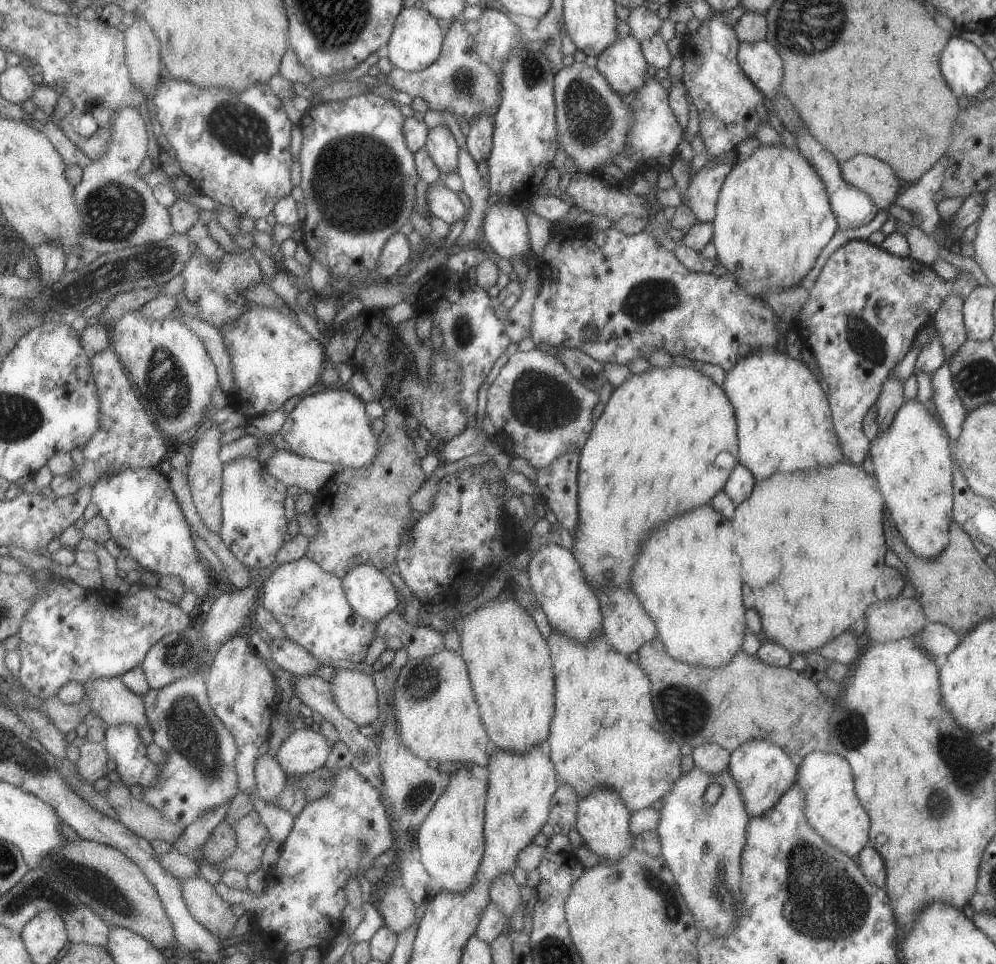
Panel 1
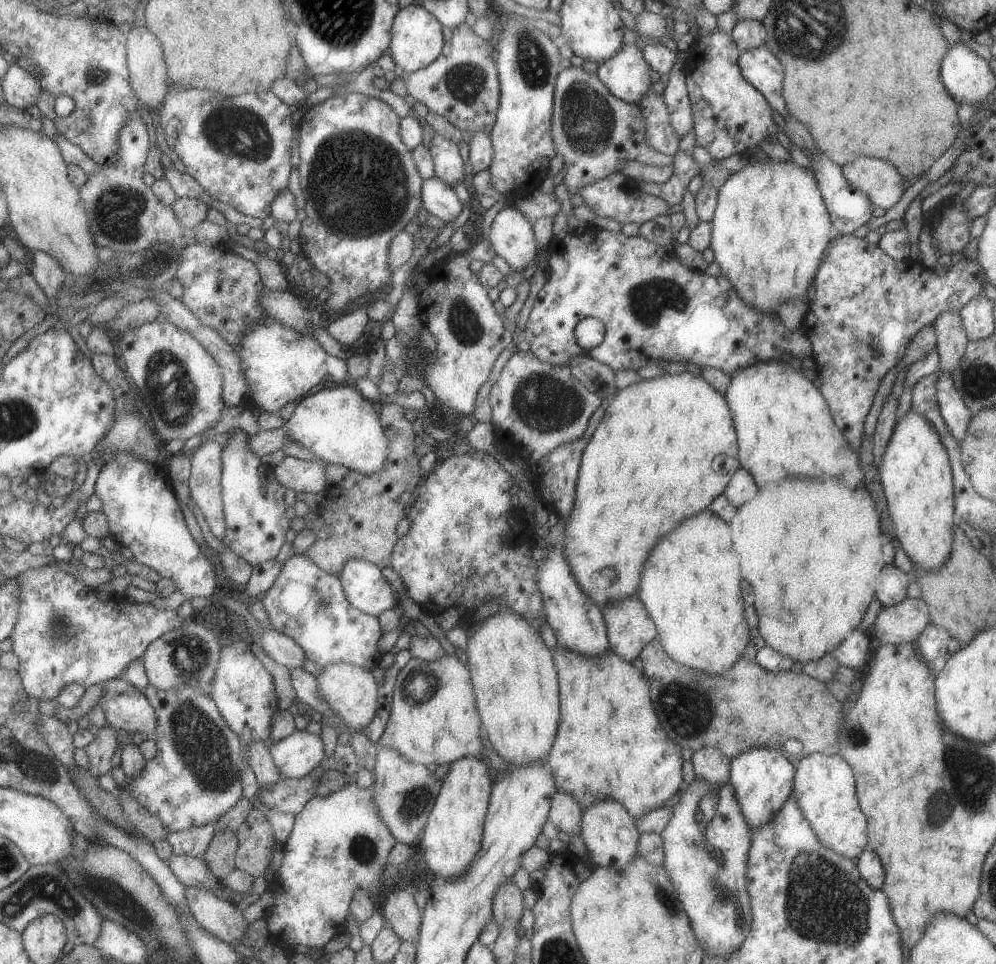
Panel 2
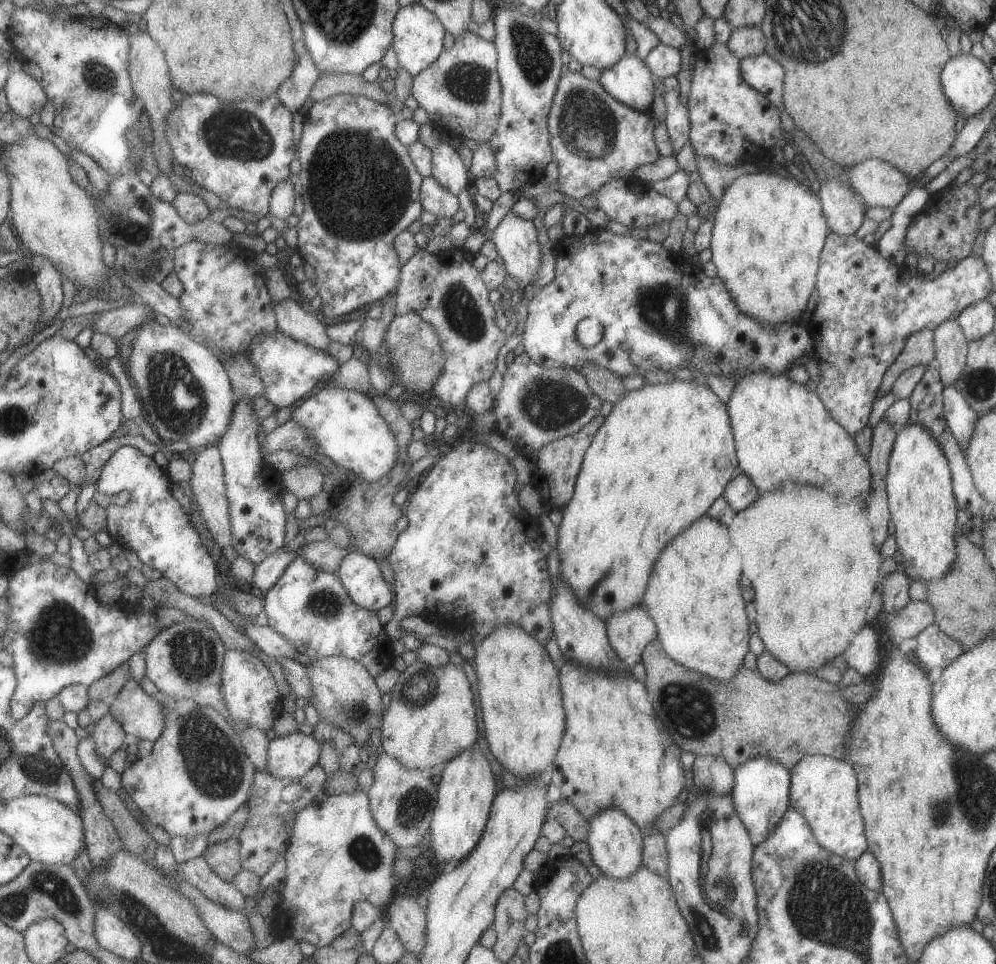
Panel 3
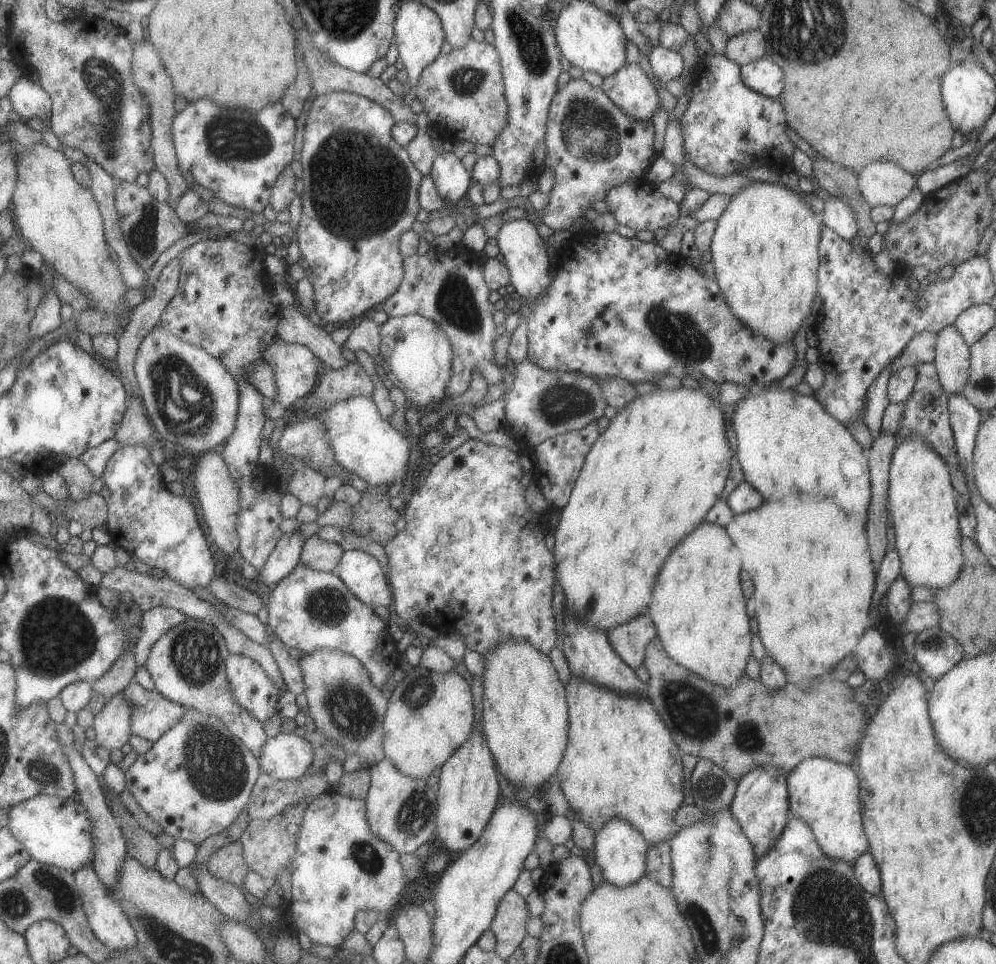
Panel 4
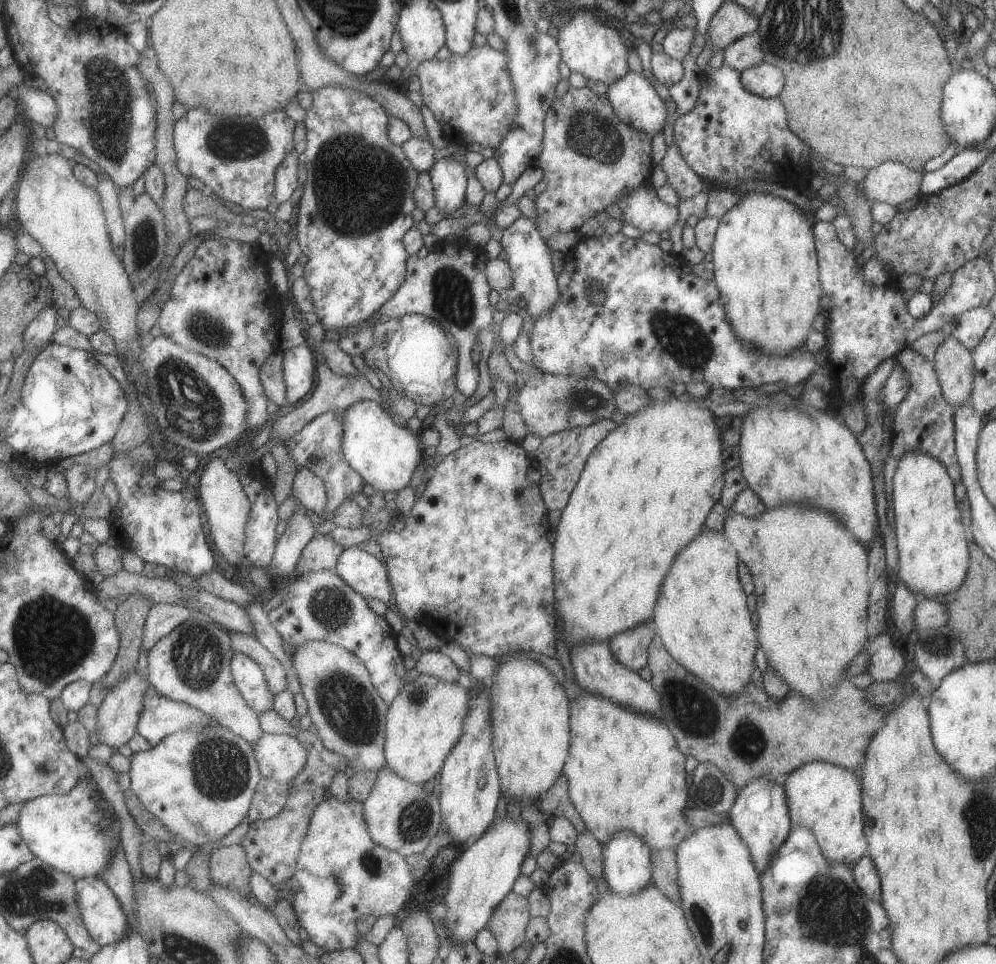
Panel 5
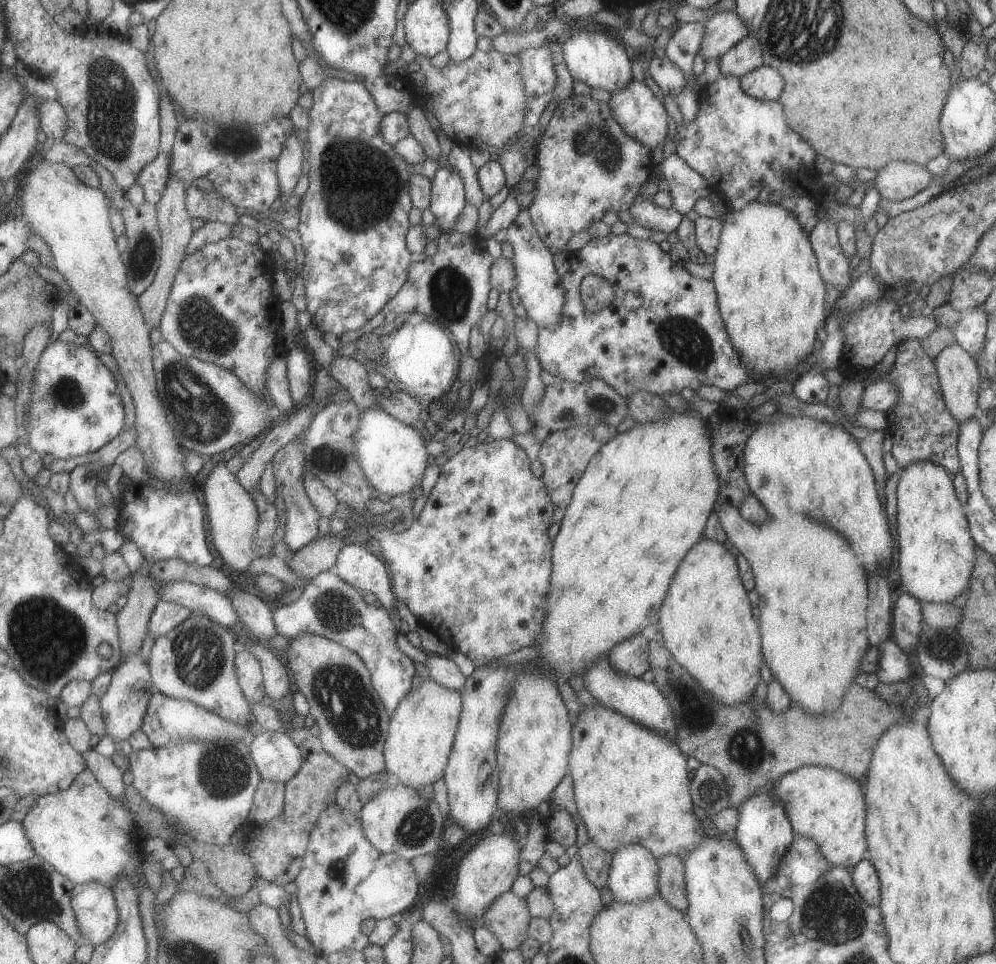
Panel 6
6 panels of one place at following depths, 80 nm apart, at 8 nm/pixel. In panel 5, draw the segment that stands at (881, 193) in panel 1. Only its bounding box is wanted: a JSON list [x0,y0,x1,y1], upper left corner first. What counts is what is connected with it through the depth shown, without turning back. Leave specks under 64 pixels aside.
[859,161,923,208]

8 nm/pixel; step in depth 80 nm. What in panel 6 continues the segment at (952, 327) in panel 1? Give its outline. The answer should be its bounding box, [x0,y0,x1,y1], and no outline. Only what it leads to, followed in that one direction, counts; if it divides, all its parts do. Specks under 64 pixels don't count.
[933,343,980,423]

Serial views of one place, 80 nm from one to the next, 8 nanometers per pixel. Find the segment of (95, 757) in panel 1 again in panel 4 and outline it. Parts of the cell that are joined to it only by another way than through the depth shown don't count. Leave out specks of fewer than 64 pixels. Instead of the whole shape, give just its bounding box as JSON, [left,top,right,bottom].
[92,691,132,751]

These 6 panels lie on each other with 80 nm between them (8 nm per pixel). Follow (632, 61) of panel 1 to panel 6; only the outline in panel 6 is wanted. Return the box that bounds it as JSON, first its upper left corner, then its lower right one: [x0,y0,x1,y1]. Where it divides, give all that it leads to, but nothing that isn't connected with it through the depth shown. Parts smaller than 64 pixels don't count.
[608,81,668,152]

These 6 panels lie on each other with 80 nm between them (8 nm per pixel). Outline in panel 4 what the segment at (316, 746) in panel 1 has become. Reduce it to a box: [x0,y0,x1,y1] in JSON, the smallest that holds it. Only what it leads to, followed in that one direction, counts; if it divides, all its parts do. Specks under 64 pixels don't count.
[257,732,312,781]

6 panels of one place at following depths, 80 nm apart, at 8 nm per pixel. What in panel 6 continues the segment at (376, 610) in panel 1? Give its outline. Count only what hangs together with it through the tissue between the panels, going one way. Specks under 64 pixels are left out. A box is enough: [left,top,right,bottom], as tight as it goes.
[333,543,396,614]

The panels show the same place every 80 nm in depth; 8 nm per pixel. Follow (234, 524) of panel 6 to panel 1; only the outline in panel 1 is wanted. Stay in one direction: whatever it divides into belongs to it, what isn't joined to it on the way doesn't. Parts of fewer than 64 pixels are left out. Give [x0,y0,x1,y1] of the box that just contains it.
[187,423,223,533]

